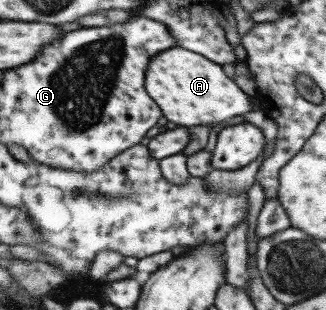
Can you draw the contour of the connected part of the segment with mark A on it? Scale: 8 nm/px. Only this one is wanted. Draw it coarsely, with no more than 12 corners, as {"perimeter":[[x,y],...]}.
{"perimeter":[[180,47],[148,61],[144,89],[168,121],[259,111],[220,65]]}

